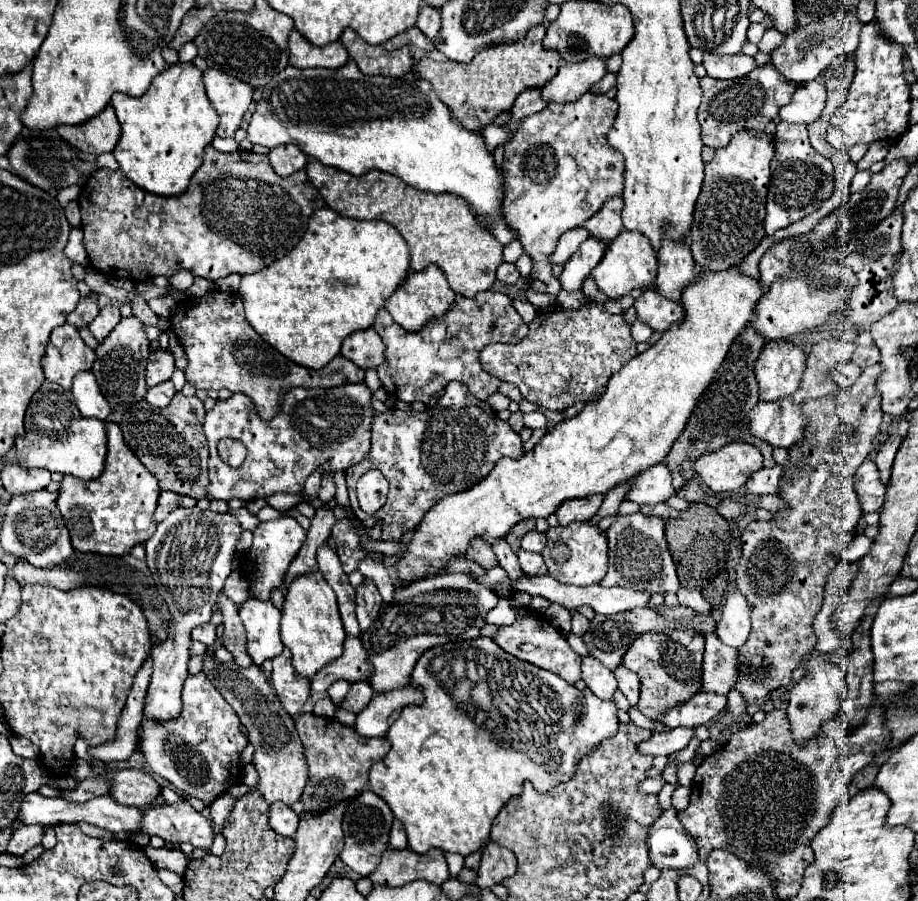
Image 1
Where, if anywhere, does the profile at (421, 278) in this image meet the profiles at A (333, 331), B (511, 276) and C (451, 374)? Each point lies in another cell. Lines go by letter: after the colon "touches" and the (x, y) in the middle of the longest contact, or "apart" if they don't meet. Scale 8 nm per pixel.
A: touches (396, 288)
B: apart
C: touches (424, 324)

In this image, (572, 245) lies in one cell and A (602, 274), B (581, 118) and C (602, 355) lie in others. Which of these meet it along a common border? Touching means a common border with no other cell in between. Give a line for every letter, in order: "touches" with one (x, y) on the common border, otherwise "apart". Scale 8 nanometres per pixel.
A: apart
B: touches (557, 243)
C: apart

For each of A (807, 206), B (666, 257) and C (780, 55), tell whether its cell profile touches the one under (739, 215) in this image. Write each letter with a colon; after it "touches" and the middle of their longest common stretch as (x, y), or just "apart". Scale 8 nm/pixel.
A: touches (768, 184)
B: touches (692, 256)
C: apart

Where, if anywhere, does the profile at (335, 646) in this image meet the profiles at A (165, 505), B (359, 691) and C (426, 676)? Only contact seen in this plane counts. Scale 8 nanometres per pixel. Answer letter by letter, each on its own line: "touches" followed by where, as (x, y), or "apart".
A: apart
B: apart
C: apart

